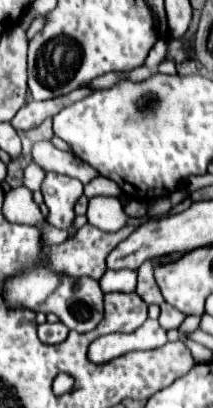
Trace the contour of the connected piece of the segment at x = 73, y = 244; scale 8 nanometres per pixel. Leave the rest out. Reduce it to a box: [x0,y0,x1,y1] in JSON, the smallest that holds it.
[47,224,135,280]

